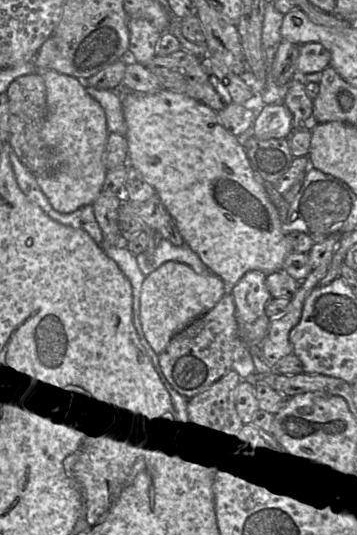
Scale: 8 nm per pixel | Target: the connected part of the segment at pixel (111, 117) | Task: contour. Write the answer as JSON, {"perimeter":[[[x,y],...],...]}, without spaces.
{"perimeter":[[[84,86],[85,91],[101,105],[106,117],[108,132],[125,136],[127,126],[124,120],[122,96],[120,90],[95,90]]]}

